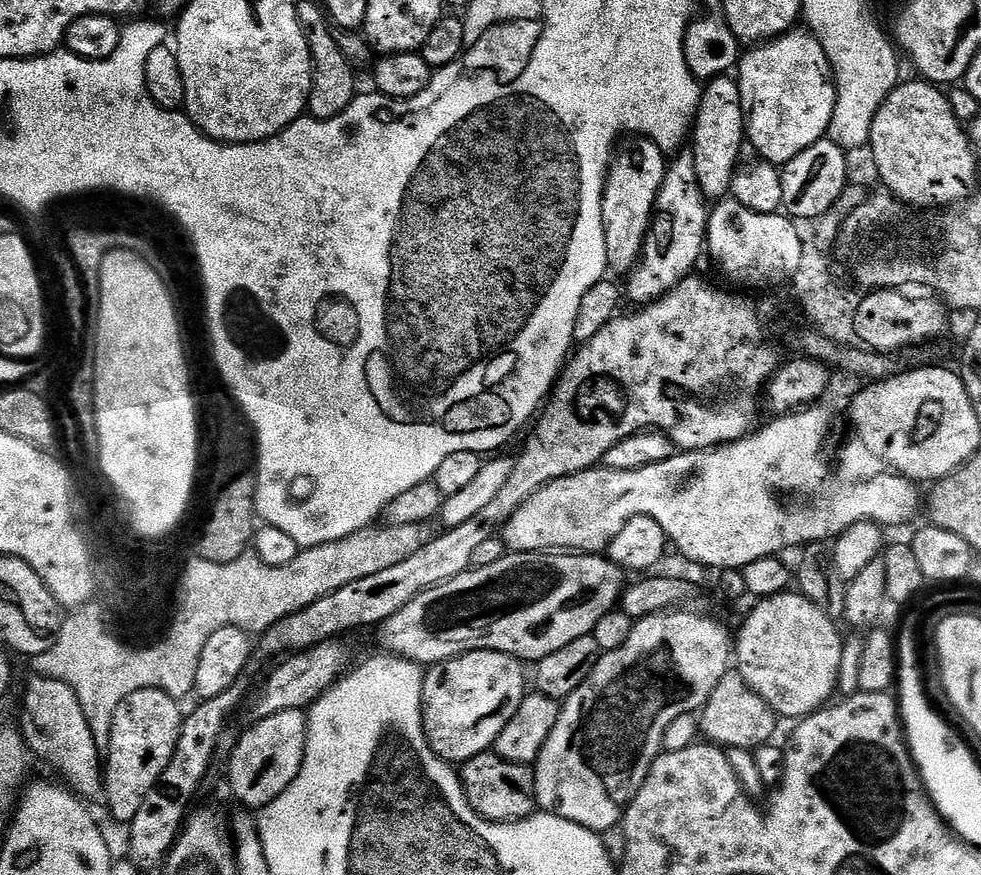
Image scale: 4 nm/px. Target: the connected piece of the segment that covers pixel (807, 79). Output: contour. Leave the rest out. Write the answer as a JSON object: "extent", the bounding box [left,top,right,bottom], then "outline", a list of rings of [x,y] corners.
{"extent":[738,30,836,166],"outline":[[[793,30],[787,36],[779,37],[771,42],[761,43],[759,46],[753,47],[751,50],[745,51],[739,57],[738,83],[741,89],[748,90],[752,88],[752,100],[750,96],[750,107],[746,112],[746,140],[749,145],[756,147],[756,152],[760,155],[761,161],[767,162],[773,166],[783,166],[788,164],[796,155],[802,154],[808,147],[814,146],[819,140],[825,139],[828,135],[828,127],[834,118],[834,106],[836,105],[836,83],[833,78],[832,67],[829,64],[829,59],[826,58],[826,52],[822,48],[815,36],[807,31]]]}

